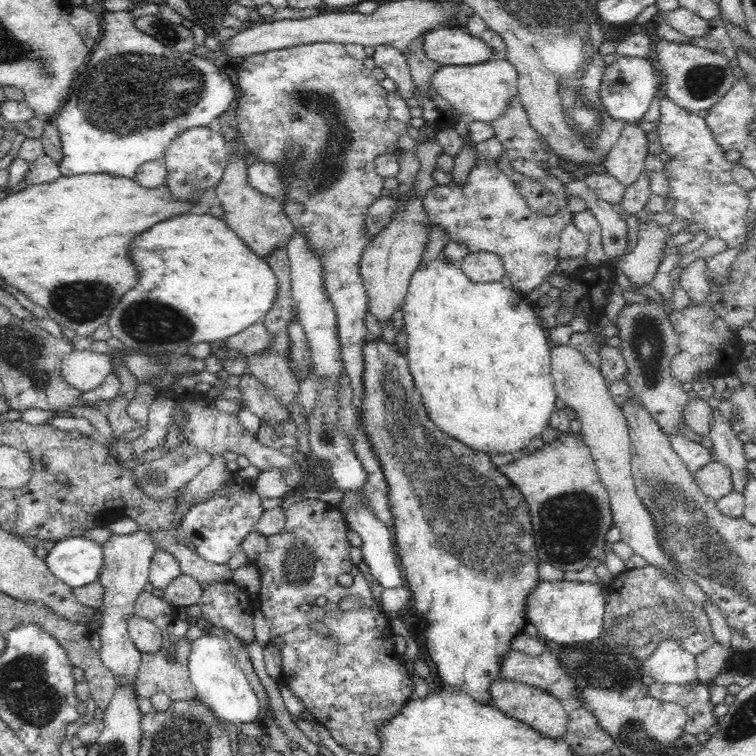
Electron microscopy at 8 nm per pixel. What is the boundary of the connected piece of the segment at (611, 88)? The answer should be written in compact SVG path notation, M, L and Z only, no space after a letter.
M618 56L617 60L606 66L604 76L599 86L599 95L606 112L614 120L626 122L639 121L652 104L657 95L662 78L658 76L658 66L653 56L634 58L633 56Z

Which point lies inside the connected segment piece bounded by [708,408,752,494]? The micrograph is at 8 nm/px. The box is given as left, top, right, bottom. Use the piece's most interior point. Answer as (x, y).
(727, 447)

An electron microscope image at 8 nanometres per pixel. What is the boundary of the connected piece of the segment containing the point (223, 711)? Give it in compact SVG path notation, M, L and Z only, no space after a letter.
M208 633L191 642L187 669L197 696L222 720L232 722L238 727L246 722L254 722L260 705L246 674L240 668L238 658L225 637L212 636Z

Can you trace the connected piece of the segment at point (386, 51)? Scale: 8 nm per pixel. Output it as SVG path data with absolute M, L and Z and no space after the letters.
M378 44L372 58L376 67L384 69L386 76L392 78L397 86L398 94L404 100L414 98L417 86L410 76L410 66L408 66L407 59L400 50L387 44Z

